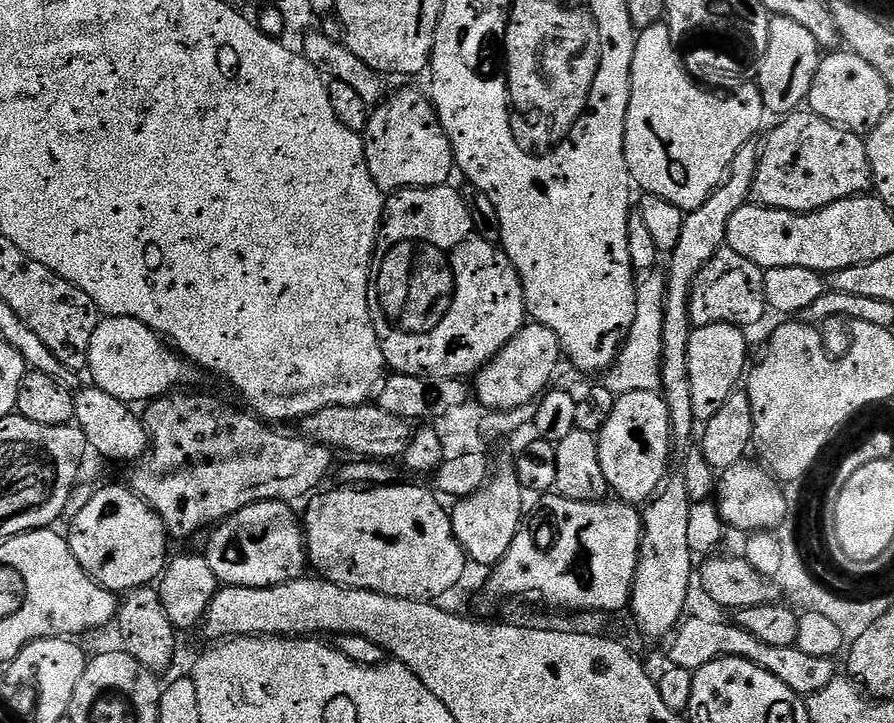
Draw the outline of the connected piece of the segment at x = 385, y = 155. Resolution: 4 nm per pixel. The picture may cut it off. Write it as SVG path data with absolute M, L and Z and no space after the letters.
M404 88L387 97L384 103L371 109L368 124L362 133L366 150L366 166L370 166L370 178L385 194L400 188L443 188L454 176L454 157L450 138L442 126L431 99L412 88Z

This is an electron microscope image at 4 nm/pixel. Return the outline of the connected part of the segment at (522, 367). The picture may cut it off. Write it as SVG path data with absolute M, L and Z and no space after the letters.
M535 322L525 323L501 352L474 377L474 396L480 399L480 404L488 412L509 412L532 404L544 395L556 367L562 361L562 349L558 334L546 326Z

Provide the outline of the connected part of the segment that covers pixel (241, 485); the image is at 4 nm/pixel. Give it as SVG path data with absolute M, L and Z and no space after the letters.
M173 390L168 395L160 396L147 405L148 413L143 413L142 419L148 430L150 447L143 459L131 469L131 471L133 470L132 481L130 481L132 491L137 492L160 515L164 523L164 531L168 533L173 541L184 540L187 536L192 536L195 532L202 531L207 524L213 523L212 525L215 525L217 522L223 522L238 510L242 510L251 504L266 502L267 500L297 502L296 500L302 499L301 501L303 501L305 498L311 497L321 487L319 484L327 478L328 471L332 468L334 452L328 445L317 444L316 441L308 440L305 436L299 434L287 436L286 433L279 432L276 429L279 427L257 418L251 411L243 410L244 412L239 412L234 405L227 404L226 401L219 400L216 396L203 396L200 392L188 391L192 390Z

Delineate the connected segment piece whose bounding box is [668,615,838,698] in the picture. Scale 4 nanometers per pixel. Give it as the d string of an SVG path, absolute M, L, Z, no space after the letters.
M691 616L681 620L670 636L672 645L668 648L668 656L675 667L685 668L695 674L702 666L721 660L724 656L742 658L754 662L754 666L762 666L762 670L774 674L778 682L786 682L790 690L805 698L810 698L818 690L826 690L826 686L830 686L830 682L837 679L835 659L810 658L794 646L766 646L766 642L758 642L758 638L754 638L754 634L747 632L741 624L727 624L724 620L707 620L704 616Z

